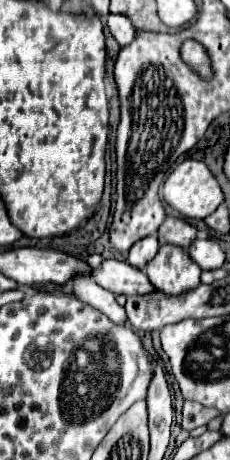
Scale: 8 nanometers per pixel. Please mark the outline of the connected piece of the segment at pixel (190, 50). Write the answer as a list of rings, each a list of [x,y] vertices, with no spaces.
[[[186,41],[182,45],[182,53],[184,53],[184,61],[188,61],[202,77],[210,77],[210,61],[202,45],[196,45],[196,41]]]

